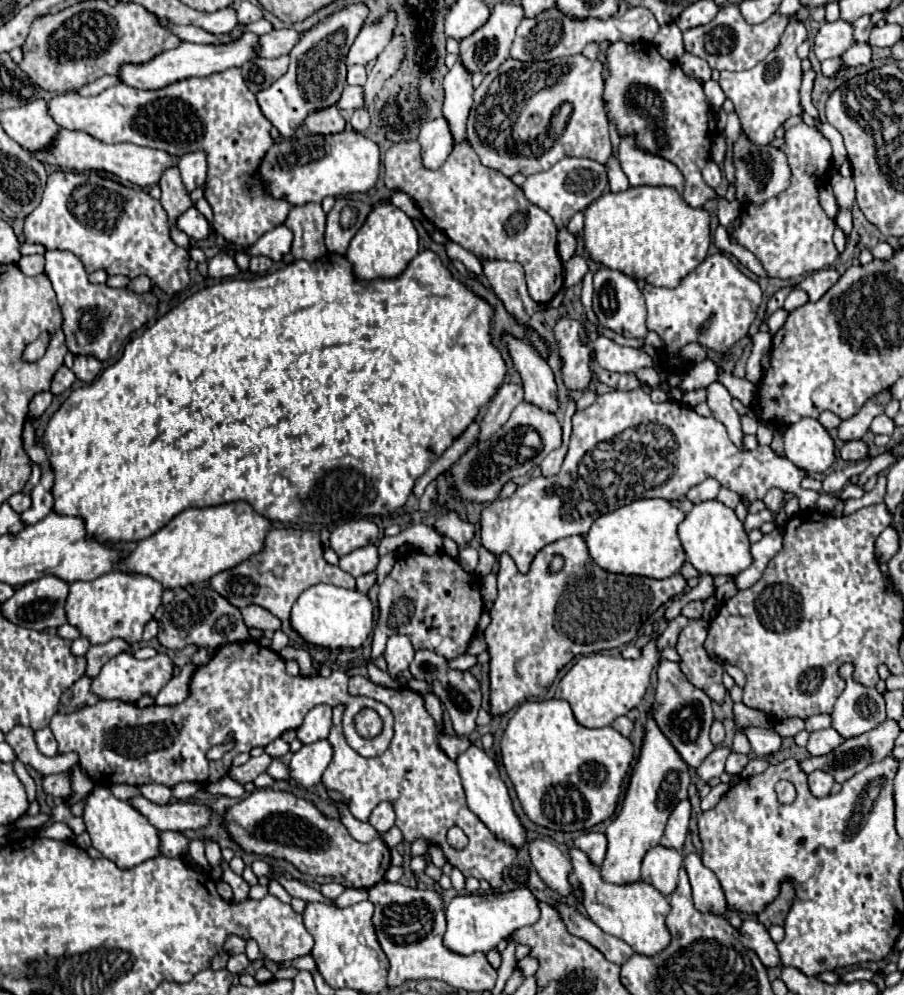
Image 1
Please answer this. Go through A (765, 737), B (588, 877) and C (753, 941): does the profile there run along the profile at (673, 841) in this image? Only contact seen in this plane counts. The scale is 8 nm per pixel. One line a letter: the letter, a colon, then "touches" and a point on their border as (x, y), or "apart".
A: apart
B: apart
C: apart

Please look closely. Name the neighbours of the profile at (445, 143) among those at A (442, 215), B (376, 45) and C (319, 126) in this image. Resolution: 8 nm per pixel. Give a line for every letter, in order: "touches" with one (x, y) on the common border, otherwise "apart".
A: touches (421, 158)
B: apart
C: apart

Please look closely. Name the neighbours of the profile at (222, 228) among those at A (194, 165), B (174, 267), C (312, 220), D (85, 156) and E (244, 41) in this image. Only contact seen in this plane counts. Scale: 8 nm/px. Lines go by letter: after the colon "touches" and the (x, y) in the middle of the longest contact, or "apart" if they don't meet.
A: touches (205, 159)
B: apart
C: touches (287, 215)
D: touches (120, 142)
E: touches (179, 80)

